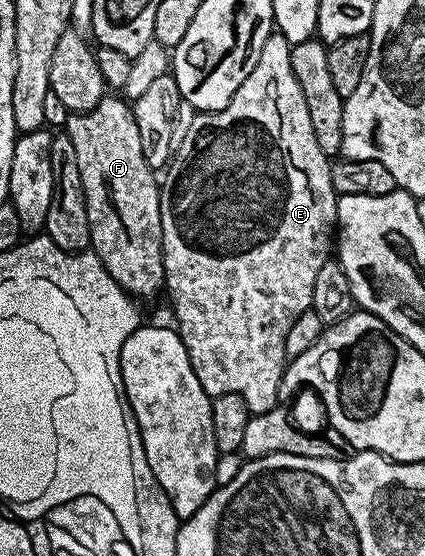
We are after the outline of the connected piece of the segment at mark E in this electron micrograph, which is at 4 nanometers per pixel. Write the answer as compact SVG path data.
M275 31L270 35L267 43L263 43L263 51L259 51L259 63L255 63L255 67L251 67L251 75L247 75L247 79L239 83L239 91L235 91L231 103L227 103L227 107L219 111L196 114L191 128L183 138L183 143L173 151L159 185L163 227L161 252L165 264L164 292L169 293L173 313L177 316L175 328L181 334L183 347L187 347L191 367L205 394L211 399L219 395L243 395L243 403L247 403L250 414L278 408L277 396L287 364L287 331L291 331L291 323L295 323L295 319L299 319L299 315L303 315L303 311L311 307L311 291L315 288L315 279L323 263L330 260L337 228L339 195L331 183L333 166L330 157L324 153L315 139L315 127L311 123L311 111L307 111L307 99L303 99L303 91L299 87L299 79L295 79L295 71L291 71L292 50L293 46L282 33Z

